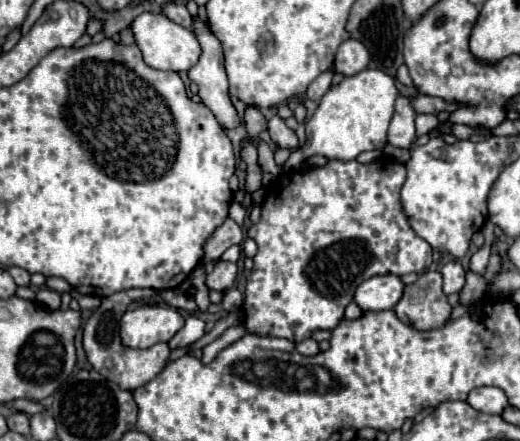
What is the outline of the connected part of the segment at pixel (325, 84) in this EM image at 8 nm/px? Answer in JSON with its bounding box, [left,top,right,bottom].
[307,71,333,103]

